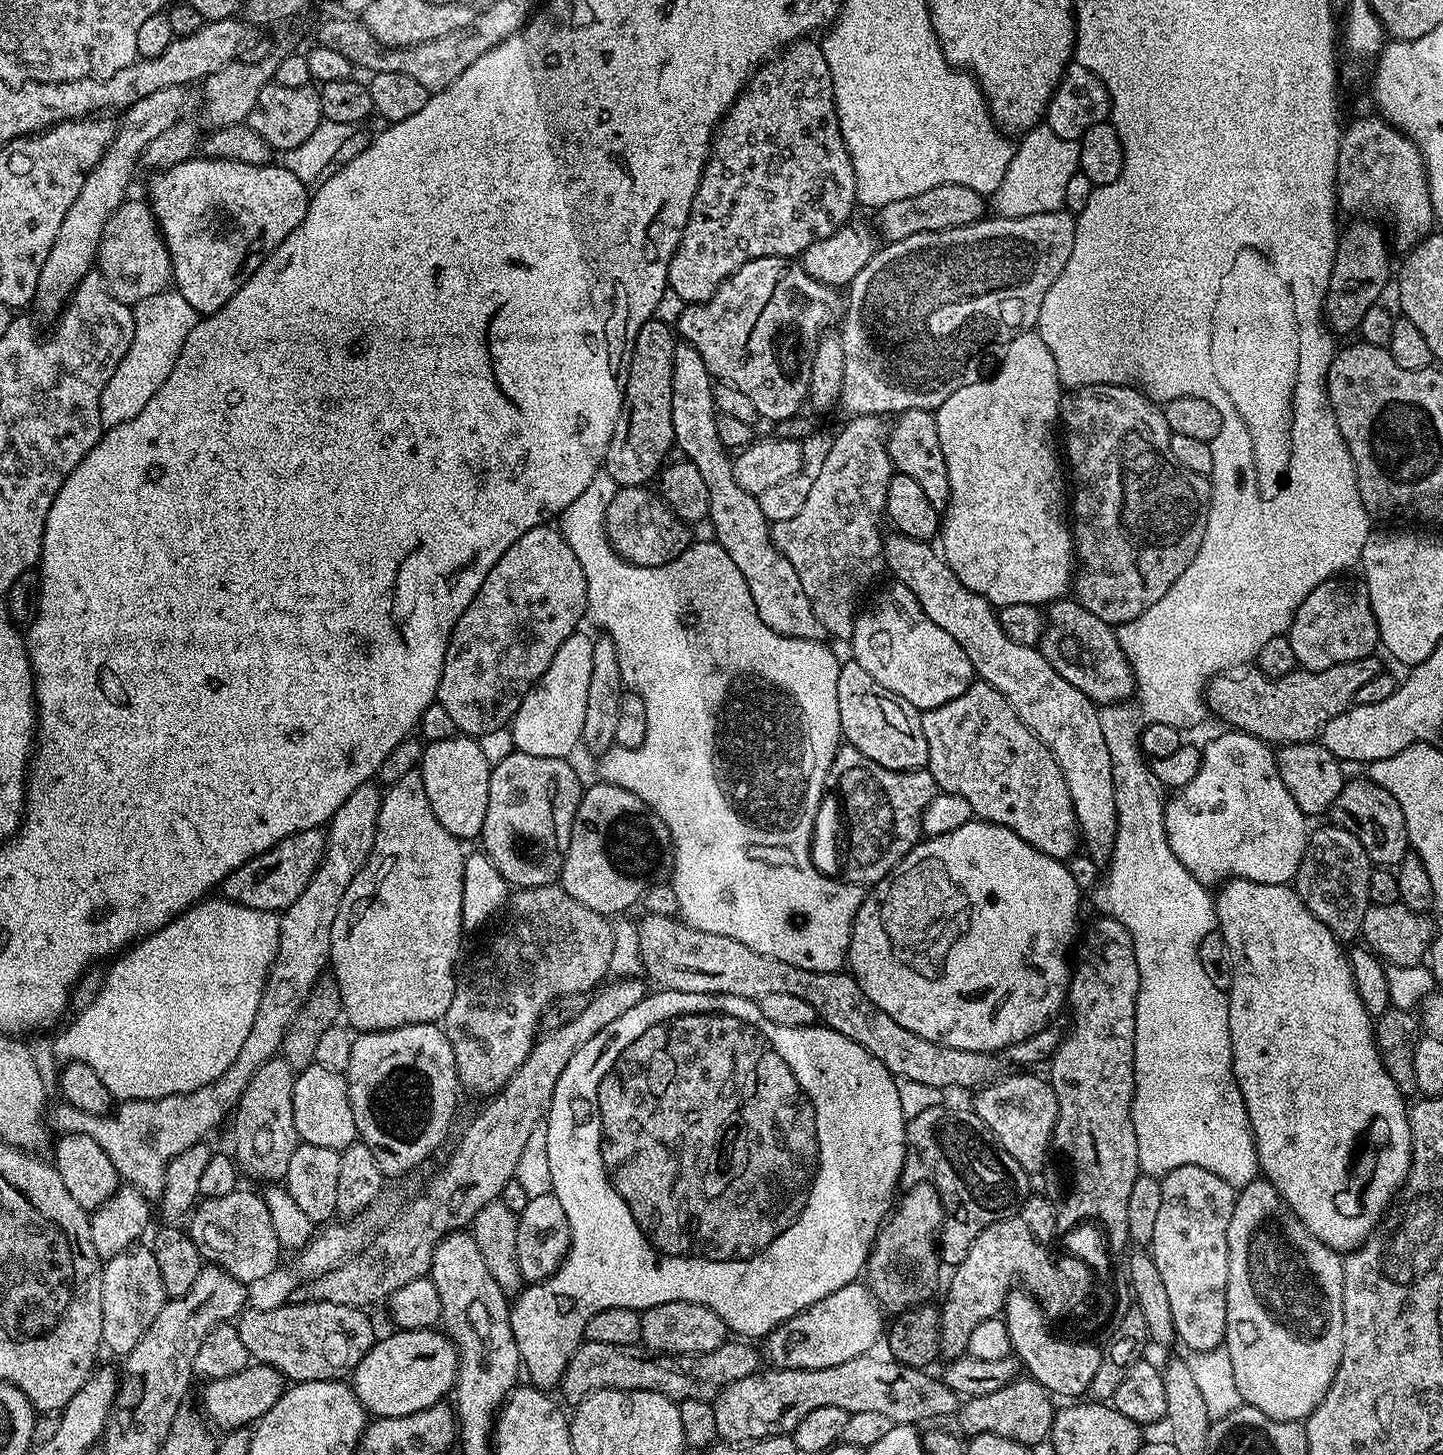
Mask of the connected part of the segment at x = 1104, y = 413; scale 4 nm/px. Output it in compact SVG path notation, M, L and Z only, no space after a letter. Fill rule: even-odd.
M1094 383L1065 391L1060 401L1058 424L1062 429L1062 452L1066 457L1066 468L1070 473L1071 483L1072 480L1076 483L1076 524L1074 520L1071 525L1074 560L1078 565L1074 572L1074 596L1080 601L1082 607L1090 610L1090 614L1094 614L1094 618L1102 618L1102 622L1119 626L1138 618L1138 614L1150 610L1150 606L1154 606L1154 602L1158 602L1162 594L1166 594L1166 590L1174 586L1178 574L1182 574L1182 570L1186 570L1186 566L1194 562L1194 554L1198 554L1198 546L1202 546L1202 534L1206 530L1212 486L1209 477L1194 474L1186 470L1186 466L1178 466L1174 454L1170 454L1170 438L1173 431L1168 426L1168 419L1163 411L1145 396L1144 392L1135 387L1127 384Z

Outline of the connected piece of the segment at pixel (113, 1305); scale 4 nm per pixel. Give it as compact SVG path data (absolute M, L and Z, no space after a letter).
M133 1246L128 1251L111 1256L104 1264L102 1274L102 1341L119 1358L127 1357L134 1346L150 1330L150 1322L158 1318L166 1299L162 1286L162 1274L158 1274L158 1262L154 1262L151 1247Z

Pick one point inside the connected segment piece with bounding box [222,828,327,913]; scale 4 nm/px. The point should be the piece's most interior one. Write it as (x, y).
(272, 881)

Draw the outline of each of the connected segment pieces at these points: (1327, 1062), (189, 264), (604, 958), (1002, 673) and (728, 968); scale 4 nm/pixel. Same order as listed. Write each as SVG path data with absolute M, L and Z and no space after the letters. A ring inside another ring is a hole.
M1232 878L1220 890L1221 892L1217 891L1214 896L1216 923L1218 930L1224 935L1232 959L1232 987L1226 993L1230 1010L1232 1073L1248 1111L1263 1179L1269 1180L1276 1187L1278 1194L1282 1194L1290 1210L1294 1210L1294 1214L1300 1219L1300 1224L1306 1226L1306 1230L1310 1230L1314 1238L1341 1254L1347 1254L1364 1243L1365 1238L1371 1234L1391 1205L1399 1188L1404 1185L1404 1179L1408 1177L1408 1168L1412 1165L1409 1105L1398 1086L1394 1086L1394 1078L1386 1074L1386 1066L1382 1066L1382 1058L1376 1045L1374 1017L1368 1013L1366 1006L1362 1006L1362 998L1358 998L1358 990L1352 977L1352 965L1346 952L1340 949L1343 948L1341 941L1337 940L1333 932L1326 930L1326 926L1322 926L1322 922L1318 922L1314 914L1310 914L1295 887Z
M200 154L191 160L184 160L181 164L175 164L172 168L157 171L153 176L156 177L152 180L150 207L152 213L156 215L156 225L159 226L160 233L164 236L164 244L170 254L172 279L175 287L182 294L182 298L186 298L186 302L190 302L190 306L194 306L194 310L201 317L222 310L222 306L226 306L226 302L230 302L230 298L234 298L234 294L238 294L238 290L254 274L254 270L258 270L258 266L262 266L265 258L303 222L308 213L309 189L301 180L294 178L294 174L290 174L290 170L286 170L276 162L266 165L247 165L246 162L216 160L214 157Z
M543 884L537 888L522 888L513 891L507 901L506 911L503 916L504 929L493 938L492 945L488 948L488 953L485 956L478 957L469 966L468 973L465 976L463 973L457 979L454 998L450 1002L450 1010L446 1010L442 1021L446 1038L454 1050L454 1062L456 1063L456 1073L460 1079L460 1088L463 1091L477 1092L478 1095L484 1096L483 1098L491 1097L501 1091L504 1083L518 1070L518 1066L522 1066L522 1062L526 1062L530 1050L536 1045L538 1033L541 1031L540 1020L543 1018L549 1004L553 1004L555 1000L571 992L591 993L609 975L610 950L614 950L613 923L597 914L594 910L590 910L590 906L582 906L582 902L574 902L574 898L570 898L570 894L566 894L566 890L556 884Z
M889 535L884 542L887 571L892 571L896 575L893 577L918 598L926 618L930 618L934 626L942 626L942 630L966 650L973 673L983 683L994 686L994 690L1010 702L1020 721L1044 743L1050 754L1054 754L1070 790L1082 848L1088 851L1094 863L1107 865L1114 850L1117 823L1112 759L1102 734L1100 708L1086 698L1078 686L1070 686L1070 682L1046 662L1039 647L1019 644L1007 636L993 604L962 586L943 555L932 547L926 540Z
M649 914L641 917L634 931L644 967L643 975L661 989L686 994L726 994L757 1002L766 998L766 994L791 994L810 1002L817 1017L827 1027L861 1044L899 1079L926 1082L926 1086L941 1090L979 1090L985 1084L995 1084L1001 1079L1002 1064L993 1053L958 1050L918 1038L918 1034L910 1034L906 1026L898 1026L890 1014L878 1010L878 1006L866 998L856 977L847 971L802 970L802 966L790 966L790 962L778 962L778 958L758 954L758 950L750 950L750 946L742 946L742 942L726 938L726 934L706 934L706 930L694 930L679 918Z

